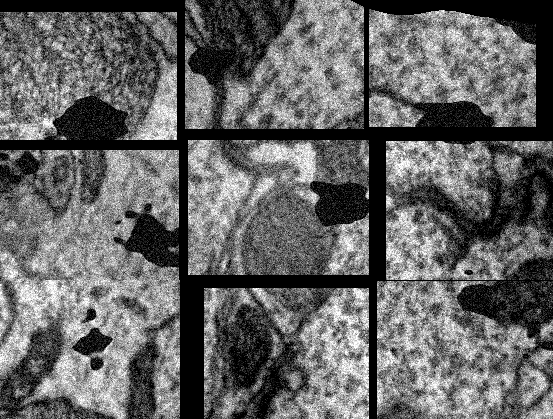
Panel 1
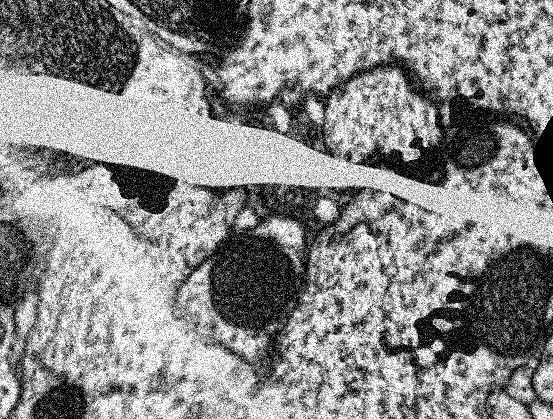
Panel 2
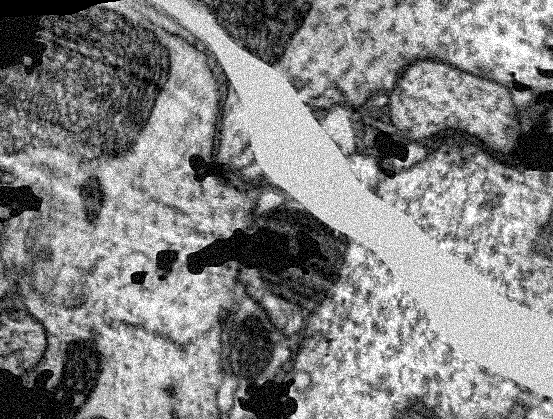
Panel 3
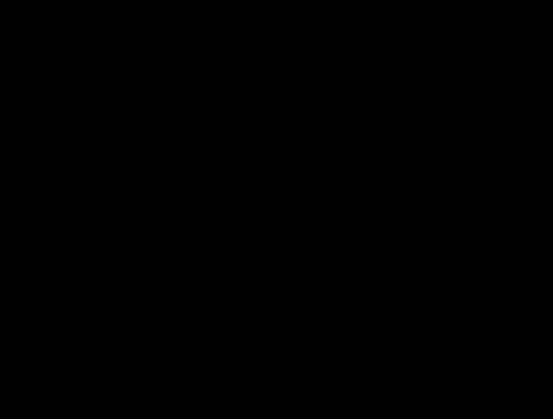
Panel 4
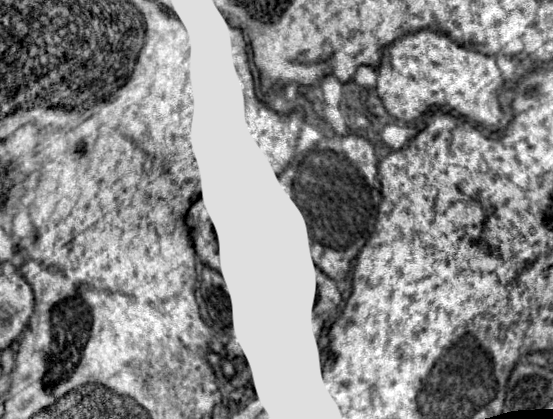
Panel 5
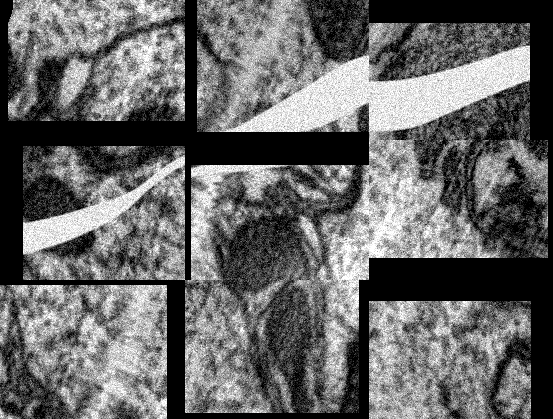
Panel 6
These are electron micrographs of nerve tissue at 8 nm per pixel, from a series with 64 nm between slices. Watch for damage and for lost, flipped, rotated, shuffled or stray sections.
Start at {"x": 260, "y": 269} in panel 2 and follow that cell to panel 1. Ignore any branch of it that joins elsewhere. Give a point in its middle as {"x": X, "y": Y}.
{"x": 280, "y": 248}

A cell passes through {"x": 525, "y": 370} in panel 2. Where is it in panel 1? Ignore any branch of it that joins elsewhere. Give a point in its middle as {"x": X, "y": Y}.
{"x": 550, "y": 357}

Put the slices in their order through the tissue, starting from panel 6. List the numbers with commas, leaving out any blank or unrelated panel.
6, 1, 3, 5, 2

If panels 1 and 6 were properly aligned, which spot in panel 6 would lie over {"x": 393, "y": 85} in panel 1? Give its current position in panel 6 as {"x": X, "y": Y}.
{"x": 176, "y": 4}

